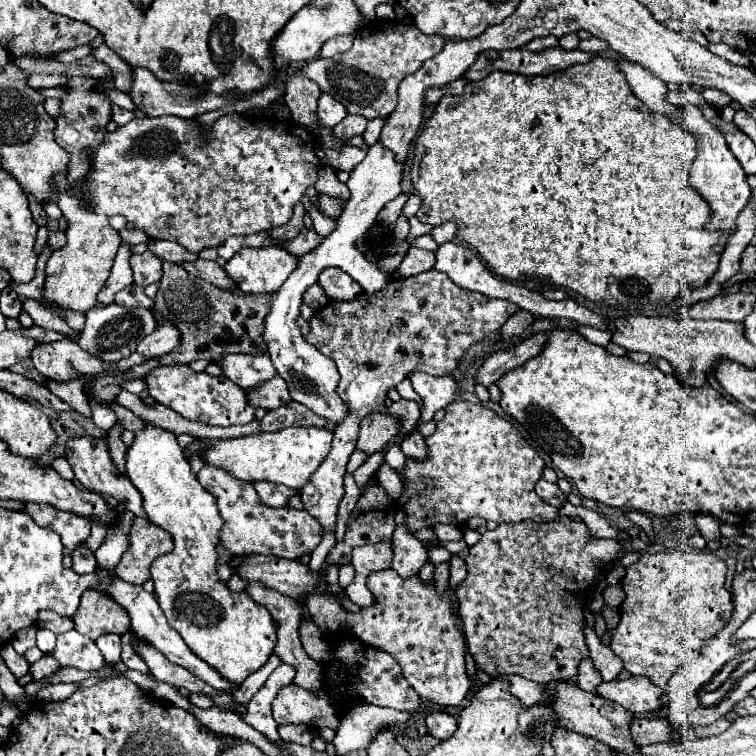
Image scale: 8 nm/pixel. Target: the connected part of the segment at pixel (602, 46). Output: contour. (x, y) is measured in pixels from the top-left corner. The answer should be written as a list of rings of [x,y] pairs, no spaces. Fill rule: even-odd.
[[[592,36],[589,39],[581,40],[578,48],[585,52],[599,53],[608,48],[608,43]]]

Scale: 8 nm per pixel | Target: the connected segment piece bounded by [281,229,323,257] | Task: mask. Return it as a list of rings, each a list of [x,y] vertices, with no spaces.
[[[301,229],[301,233],[299,233],[295,239],[291,239],[291,241],[283,241],[281,247],[285,247],[291,255],[303,257],[303,253],[313,251],[321,241],[323,241],[323,237],[317,235],[313,229]]]

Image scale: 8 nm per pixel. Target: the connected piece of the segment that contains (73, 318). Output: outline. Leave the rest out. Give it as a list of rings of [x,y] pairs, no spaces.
[[[67,309],[67,311],[59,311],[59,315],[61,315],[61,319],[65,319],[65,323],[67,323],[73,331],[81,331],[83,325],[85,325],[85,315],[79,313],[79,311]]]

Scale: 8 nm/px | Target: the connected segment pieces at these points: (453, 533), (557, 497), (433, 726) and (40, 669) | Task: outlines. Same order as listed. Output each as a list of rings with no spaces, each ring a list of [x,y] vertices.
[[[435,525],[433,531],[441,541],[457,541],[463,537],[455,525]]]
[[[541,479],[537,485],[535,485],[535,493],[545,501],[545,503],[549,503],[549,505],[553,505],[553,507],[559,507],[567,497],[561,493],[561,489],[559,489],[559,485],[557,483],[549,483],[549,481],[545,481],[545,479]]]
[[[431,711],[425,719],[429,735],[435,737],[437,741],[449,739],[457,731],[457,719],[445,711]]]
[[[45,654],[39,661],[30,664],[29,672],[33,675],[33,681],[41,681],[41,679],[55,675],[61,668],[61,665],[51,654]]]

